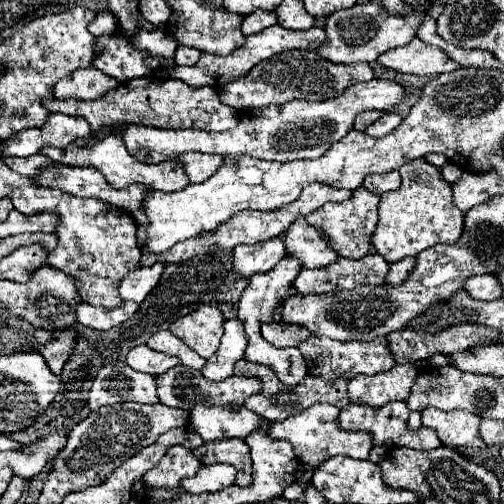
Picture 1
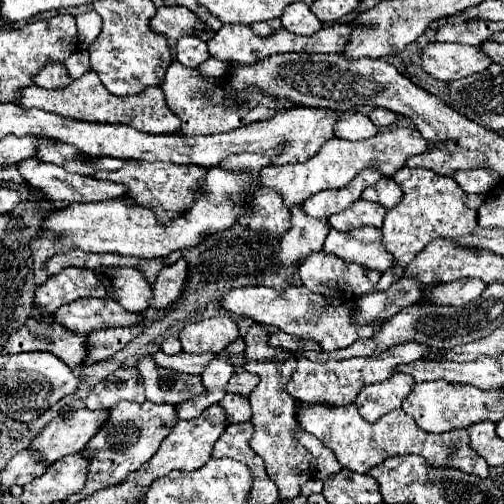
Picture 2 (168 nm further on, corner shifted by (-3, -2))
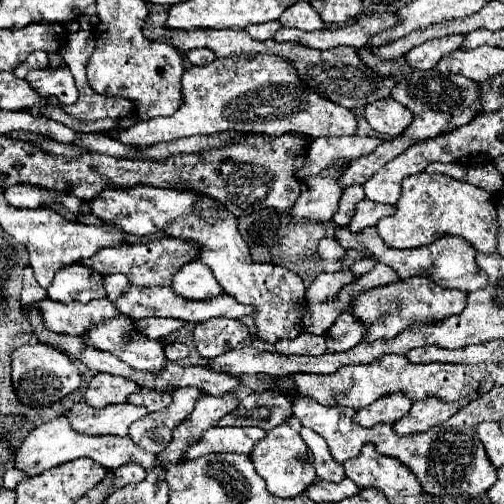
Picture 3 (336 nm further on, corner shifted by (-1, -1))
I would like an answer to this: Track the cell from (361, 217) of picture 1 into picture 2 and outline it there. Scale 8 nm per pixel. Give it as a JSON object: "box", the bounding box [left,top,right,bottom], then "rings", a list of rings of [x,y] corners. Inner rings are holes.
{"box":[329,199,385,231],"rings":[[[359,199],[355,203],[351,203],[347,209],[331,215],[329,223],[337,231],[351,231],[351,229],[363,227],[363,225],[381,227],[383,225],[383,217],[385,217],[385,209],[381,205]]]}

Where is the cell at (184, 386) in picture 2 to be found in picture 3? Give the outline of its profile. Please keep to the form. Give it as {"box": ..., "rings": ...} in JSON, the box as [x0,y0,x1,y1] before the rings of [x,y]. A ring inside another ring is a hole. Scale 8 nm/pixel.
{"box":[85,316,165,374],"rings":[[[119,316],[105,320],[97,328],[91,328],[85,336],[87,344],[95,344],[99,350],[107,350],[135,370],[161,374],[165,370],[165,354],[161,340],[141,338],[133,328],[133,318]]]}

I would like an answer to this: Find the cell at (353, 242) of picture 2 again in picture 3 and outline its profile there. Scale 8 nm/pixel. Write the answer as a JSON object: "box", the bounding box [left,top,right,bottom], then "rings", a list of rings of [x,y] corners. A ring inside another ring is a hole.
{"box":[333,226,487,292],"rings":[[[337,226],[333,232],[333,238],[345,250],[365,250],[375,262],[383,262],[383,264],[391,266],[399,274],[401,280],[407,280],[407,278],[413,278],[413,276],[427,272],[429,280],[433,280],[441,288],[455,288],[455,290],[463,290],[463,292],[473,292],[473,290],[487,284],[487,274],[475,262],[475,248],[467,240],[463,240],[461,236],[441,236],[427,246],[419,246],[419,248],[411,248],[411,250],[387,248],[383,244],[381,236],[377,234],[375,226],[365,228],[357,234],[353,234],[347,226]]]}

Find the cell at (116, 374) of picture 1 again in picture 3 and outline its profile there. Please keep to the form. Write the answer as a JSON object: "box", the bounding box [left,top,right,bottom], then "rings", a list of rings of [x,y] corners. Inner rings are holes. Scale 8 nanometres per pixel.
{"box":[85,374,141,408],"rings":[[[97,374],[85,390],[85,402],[93,408],[105,408],[109,404],[125,402],[127,396],[137,390],[141,390],[141,386],[133,380],[113,374]]]}

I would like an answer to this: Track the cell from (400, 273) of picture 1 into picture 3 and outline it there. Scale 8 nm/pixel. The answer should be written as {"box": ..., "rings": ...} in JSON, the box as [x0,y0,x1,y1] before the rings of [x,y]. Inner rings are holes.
{"box":[327,312,369,352],"rings":[[[343,312],[335,324],[327,330],[327,350],[329,352],[341,352],[341,350],[349,350],[355,344],[359,344],[365,334],[369,332],[369,326],[359,320],[357,316],[353,316],[351,312]]]}

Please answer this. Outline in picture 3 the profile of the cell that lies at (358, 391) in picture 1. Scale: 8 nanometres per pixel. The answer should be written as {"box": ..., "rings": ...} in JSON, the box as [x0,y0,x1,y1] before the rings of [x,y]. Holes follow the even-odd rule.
{"box":[355,392,413,428],"rings":[[[393,392],[387,396],[381,396],[381,400],[357,410],[355,414],[355,422],[369,428],[375,426],[379,422],[387,422],[387,424],[395,424],[399,418],[403,418],[413,402],[409,402],[409,398],[403,392]]]}

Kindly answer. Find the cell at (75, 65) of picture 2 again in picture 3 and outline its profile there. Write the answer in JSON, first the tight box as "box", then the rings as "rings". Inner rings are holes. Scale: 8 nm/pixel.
{"box":[25,64,79,104],"rings":[[[61,64],[57,68],[43,68],[33,70],[25,80],[41,94],[41,96],[59,96],[63,104],[73,104],[79,98],[79,92],[73,84],[73,76],[67,68],[67,64]]]}

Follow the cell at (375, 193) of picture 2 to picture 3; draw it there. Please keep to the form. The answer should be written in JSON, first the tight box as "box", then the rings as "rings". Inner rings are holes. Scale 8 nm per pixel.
{"box":[349,198,395,232],"rings":[[[363,198],[363,200],[357,204],[355,216],[353,216],[349,228],[351,228],[353,232],[361,232],[363,228],[375,226],[381,218],[391,216],[393,212],[395,212],[395,206],[393,206],[393,204],[379,204],[379,202],[373,202],[373,200],[369,200],[369,198]]]}

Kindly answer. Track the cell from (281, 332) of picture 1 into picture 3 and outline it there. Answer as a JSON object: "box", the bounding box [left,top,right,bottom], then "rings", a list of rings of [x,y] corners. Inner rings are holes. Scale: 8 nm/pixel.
{"box":[275,332,327,356],"rings":[[[303,332],[293,340],[289,340],[289,338],[277,340],[275,350],[279,354],[311,354],[311,356],[319,356],[319,354],[327,352],[327,346],[325,346],[325,338],[323,336],[315,336],[315,334]]]}

